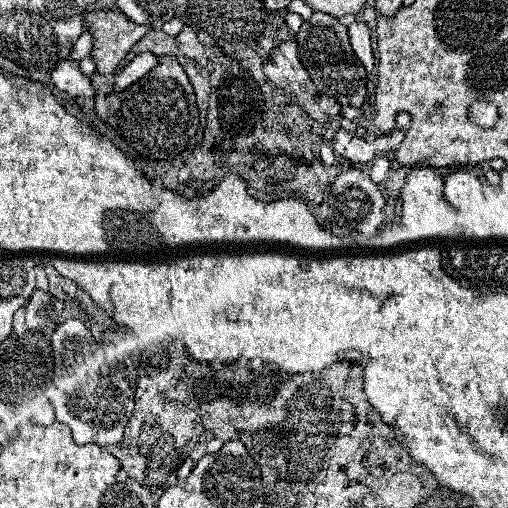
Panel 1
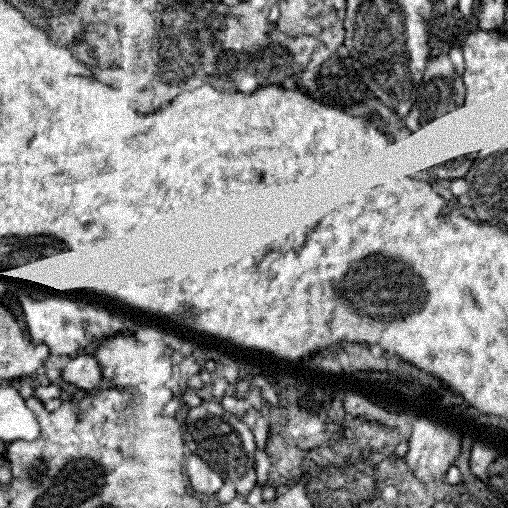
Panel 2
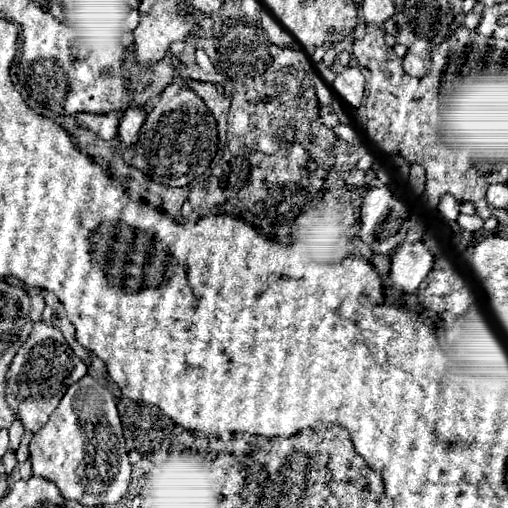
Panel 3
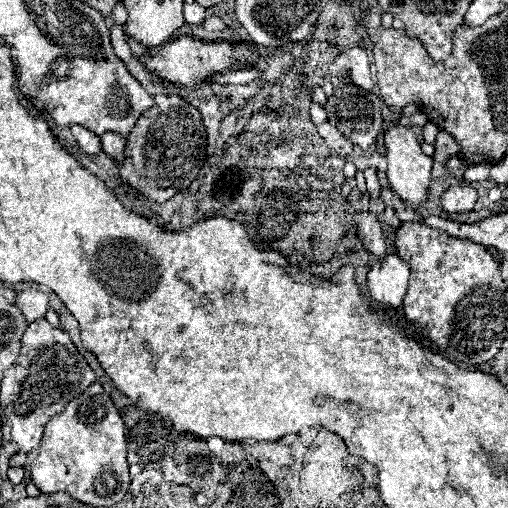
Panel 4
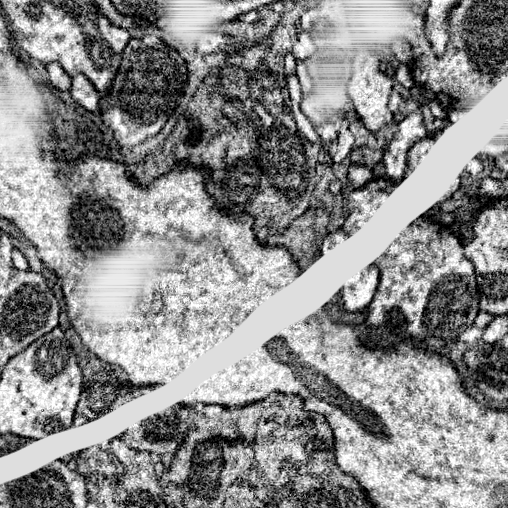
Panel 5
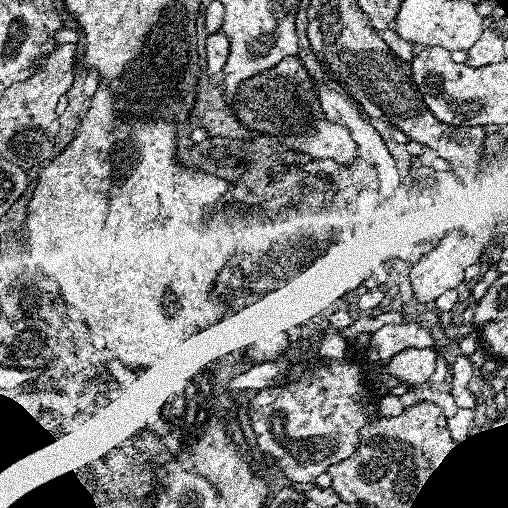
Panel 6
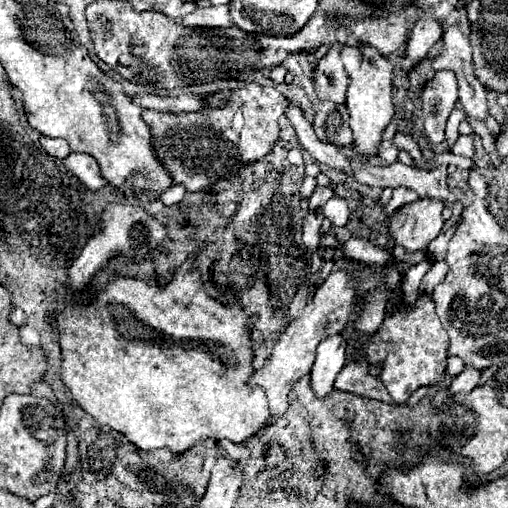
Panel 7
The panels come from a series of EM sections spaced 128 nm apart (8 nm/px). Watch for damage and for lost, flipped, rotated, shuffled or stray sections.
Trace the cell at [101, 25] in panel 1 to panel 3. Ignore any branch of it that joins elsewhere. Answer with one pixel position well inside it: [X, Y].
[161, 25]

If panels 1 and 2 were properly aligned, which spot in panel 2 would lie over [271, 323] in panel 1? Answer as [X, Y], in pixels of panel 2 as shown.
[221, 135]

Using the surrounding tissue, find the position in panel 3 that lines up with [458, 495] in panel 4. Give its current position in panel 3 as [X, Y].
[458, 502]

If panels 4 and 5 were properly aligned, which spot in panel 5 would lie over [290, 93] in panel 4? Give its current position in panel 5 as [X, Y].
[261, 40]

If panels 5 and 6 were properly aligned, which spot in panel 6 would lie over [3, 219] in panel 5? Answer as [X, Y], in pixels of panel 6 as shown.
[78, 66]

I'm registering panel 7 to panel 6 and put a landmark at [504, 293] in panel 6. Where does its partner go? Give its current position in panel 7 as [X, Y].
[430, 103]

